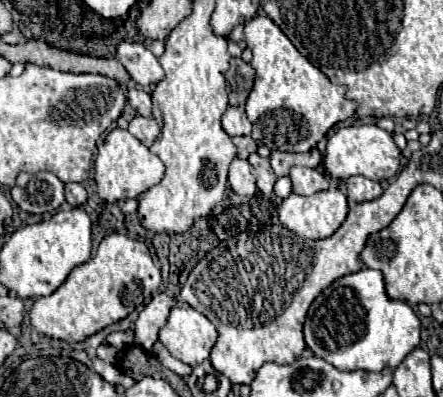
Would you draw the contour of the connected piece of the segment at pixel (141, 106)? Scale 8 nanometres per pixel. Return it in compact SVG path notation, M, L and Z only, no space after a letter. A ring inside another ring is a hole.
M131 87L127 93L127 101L129 105L143 117L151 117L151 95L147 91L143 91L141 87Z

